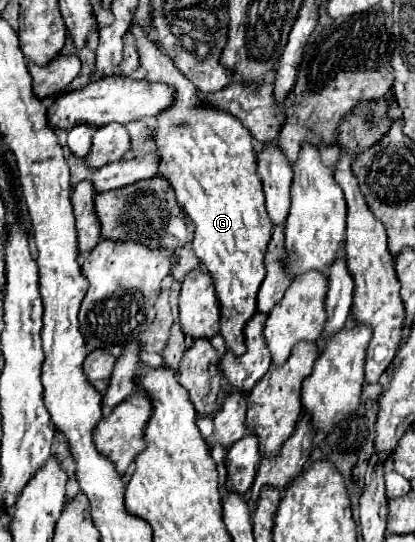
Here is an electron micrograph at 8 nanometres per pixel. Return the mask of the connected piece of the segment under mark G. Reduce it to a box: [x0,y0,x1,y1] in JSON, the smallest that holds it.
[130,26,274,356]

